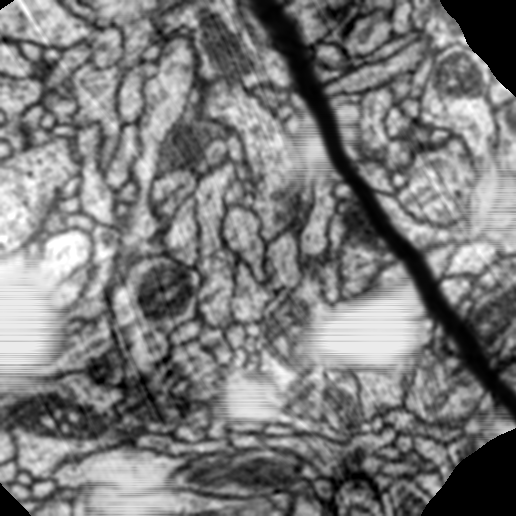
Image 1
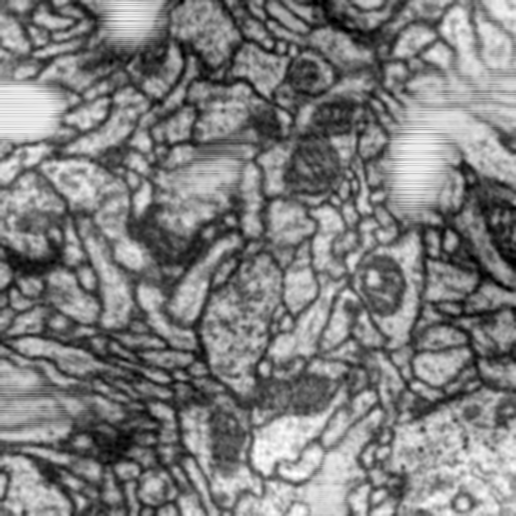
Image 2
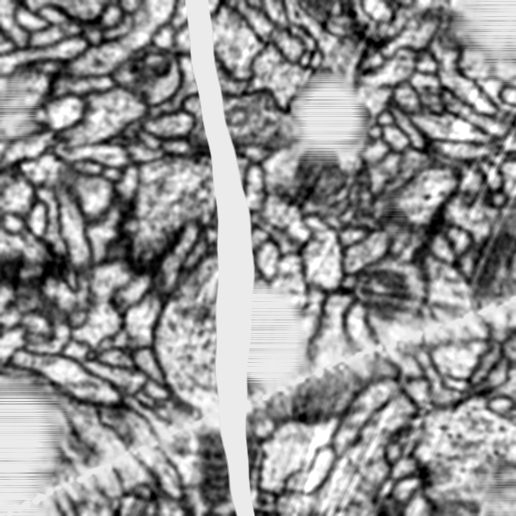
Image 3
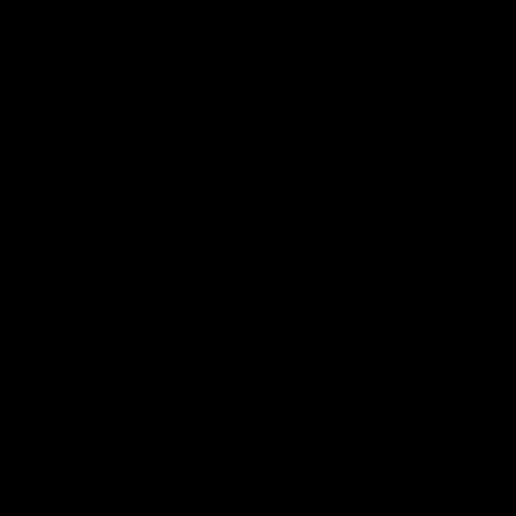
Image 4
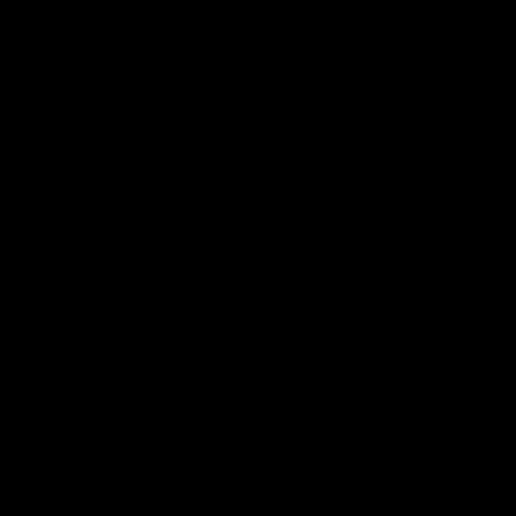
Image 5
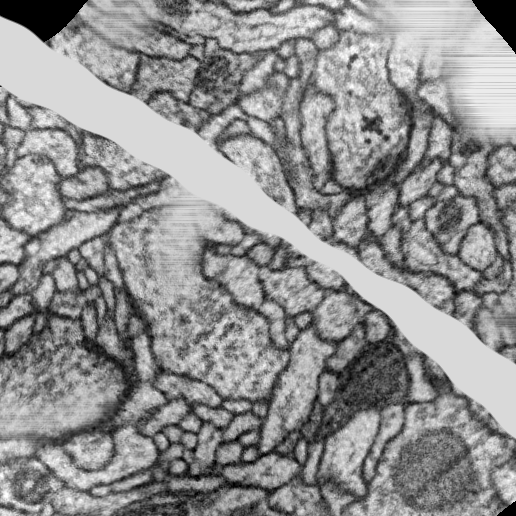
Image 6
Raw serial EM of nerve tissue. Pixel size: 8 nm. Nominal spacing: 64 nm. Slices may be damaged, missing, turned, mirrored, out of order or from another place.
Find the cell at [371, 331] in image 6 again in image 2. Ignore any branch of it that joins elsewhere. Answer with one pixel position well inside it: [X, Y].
[360, 378]

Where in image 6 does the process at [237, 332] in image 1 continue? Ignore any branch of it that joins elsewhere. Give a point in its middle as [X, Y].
[350, 225]

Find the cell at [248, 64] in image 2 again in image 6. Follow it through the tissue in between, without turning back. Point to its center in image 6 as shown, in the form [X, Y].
[177, 77]

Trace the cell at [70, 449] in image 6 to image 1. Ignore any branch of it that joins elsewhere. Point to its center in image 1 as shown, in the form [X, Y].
[346, 114]

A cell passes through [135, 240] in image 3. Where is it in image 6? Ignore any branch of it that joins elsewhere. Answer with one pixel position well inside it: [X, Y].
[192, 328]

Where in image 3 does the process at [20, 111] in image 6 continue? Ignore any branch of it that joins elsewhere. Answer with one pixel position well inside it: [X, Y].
[164, 40]

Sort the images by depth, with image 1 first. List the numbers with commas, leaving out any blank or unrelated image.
1, 2, 3, 6

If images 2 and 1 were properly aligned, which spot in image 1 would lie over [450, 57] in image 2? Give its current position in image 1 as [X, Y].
[252, 511]

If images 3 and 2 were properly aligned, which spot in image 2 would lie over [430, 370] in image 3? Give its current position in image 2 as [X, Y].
[408, 377]

